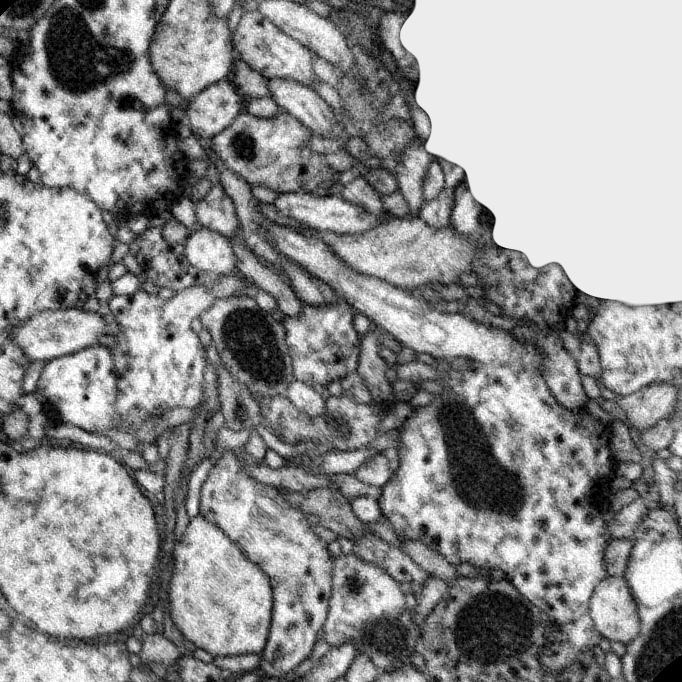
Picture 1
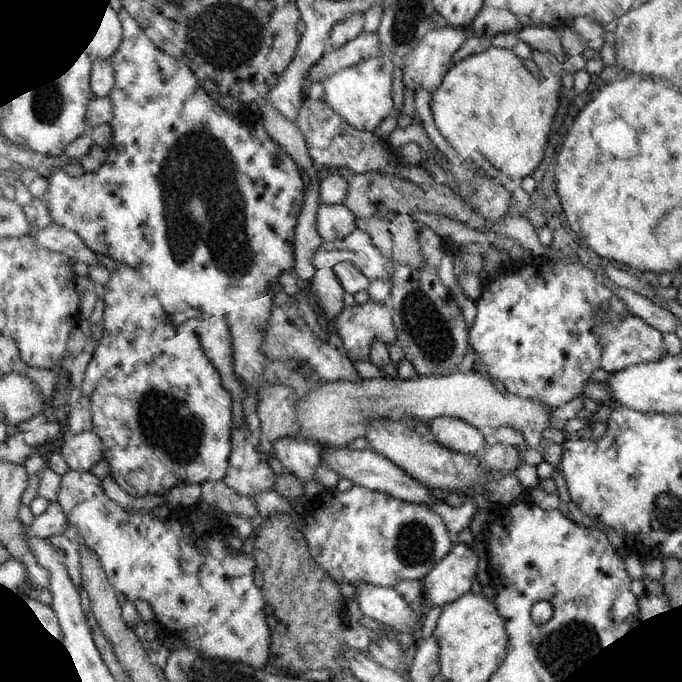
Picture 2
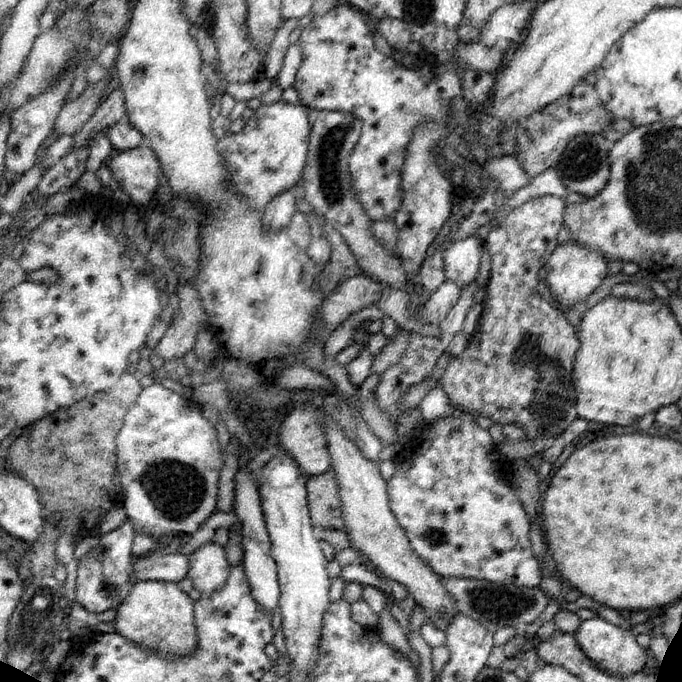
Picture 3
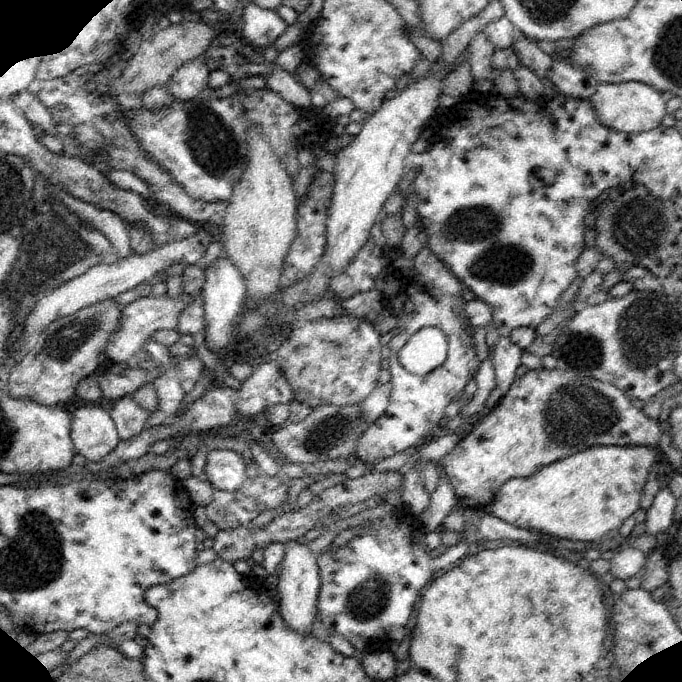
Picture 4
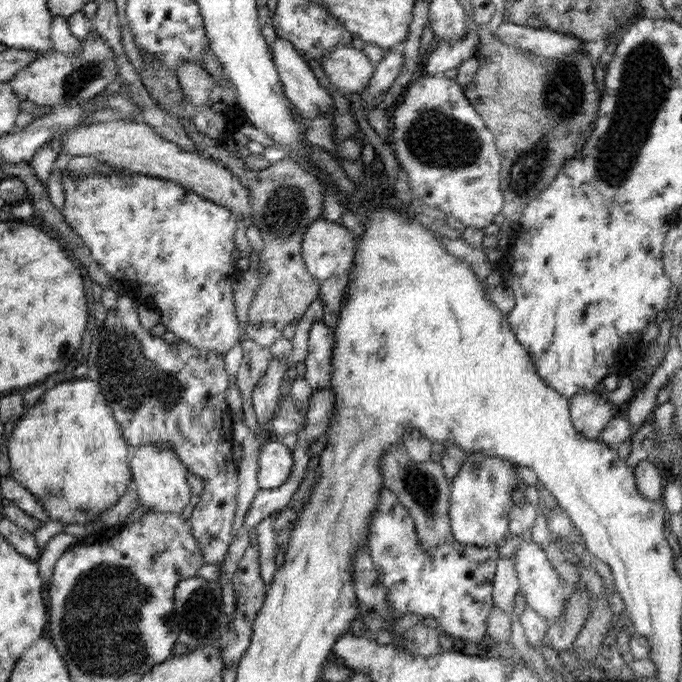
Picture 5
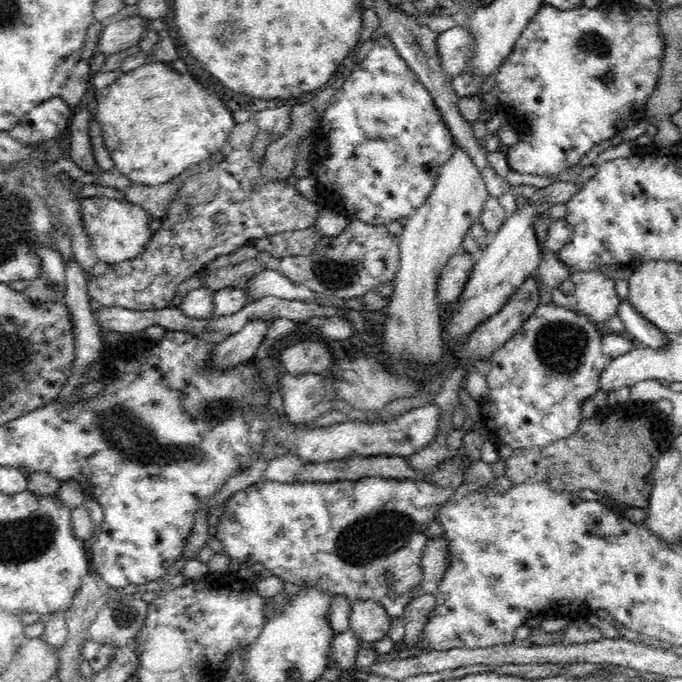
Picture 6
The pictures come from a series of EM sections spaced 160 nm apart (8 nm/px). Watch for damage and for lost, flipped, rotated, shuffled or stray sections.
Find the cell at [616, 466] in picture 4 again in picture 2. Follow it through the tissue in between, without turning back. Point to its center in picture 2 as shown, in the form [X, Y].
[487, 108]

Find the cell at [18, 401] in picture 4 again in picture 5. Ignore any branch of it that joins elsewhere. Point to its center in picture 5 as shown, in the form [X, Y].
[375, 5]

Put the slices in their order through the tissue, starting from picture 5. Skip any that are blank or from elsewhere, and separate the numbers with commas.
5, 3, 6, 2, 1, 4

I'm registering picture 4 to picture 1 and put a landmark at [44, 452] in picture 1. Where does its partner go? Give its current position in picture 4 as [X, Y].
[416, 649]

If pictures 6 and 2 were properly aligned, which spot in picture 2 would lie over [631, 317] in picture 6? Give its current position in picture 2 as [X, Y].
[454, 608]

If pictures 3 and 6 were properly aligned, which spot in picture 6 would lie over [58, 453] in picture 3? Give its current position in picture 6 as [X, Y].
[618, 467]

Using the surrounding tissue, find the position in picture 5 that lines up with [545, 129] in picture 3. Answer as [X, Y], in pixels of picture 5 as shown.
[247, 620]

